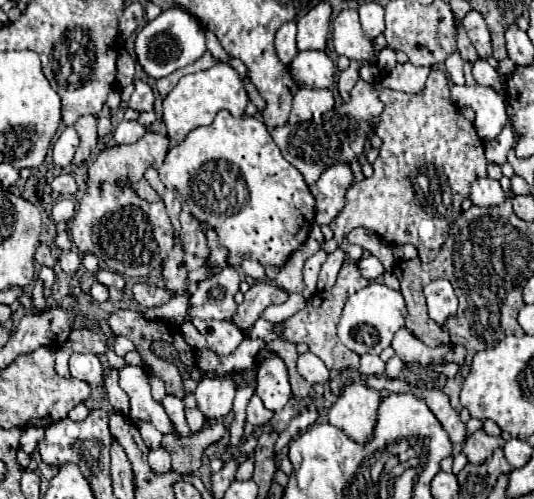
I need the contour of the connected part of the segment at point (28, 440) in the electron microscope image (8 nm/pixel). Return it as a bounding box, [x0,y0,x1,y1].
[21,427,43,453]

